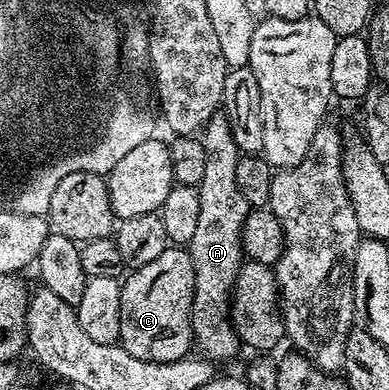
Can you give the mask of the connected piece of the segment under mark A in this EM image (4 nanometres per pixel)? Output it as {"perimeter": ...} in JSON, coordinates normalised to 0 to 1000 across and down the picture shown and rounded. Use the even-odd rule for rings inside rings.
{"perimeter":[[[555,287],[540,300],[514,359],[527,382],[527,418],[524,444],[509,474],[512,569],[501,600],[478,631],[494,664],[499,705],[488,836],[496,844],[496,882],[512,908],[532,923],[563,931],[560,926],[596,918],[622,890],[589,815],[591,764],[599,759],[604,715],[612,713],[627,677],[622,597],[630,562],[648,531],[607,472],[607,421],[622,395],[596,351],[576,287]]]}

